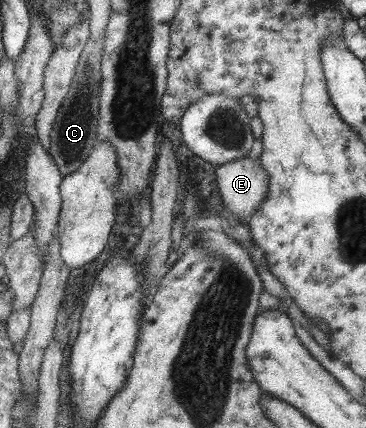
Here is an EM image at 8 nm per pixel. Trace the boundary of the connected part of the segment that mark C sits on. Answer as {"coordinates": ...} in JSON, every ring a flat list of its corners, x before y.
{"coordinates":[[103,37,97,42,88,40,79,55,70,79,66,95,63,97,56,119,50,131,50,156,56,164,62,178,74,173,80,164,86,161,90,150,96,142,96,126,98,126,98,108,100,93,100,62,103,48]]}

